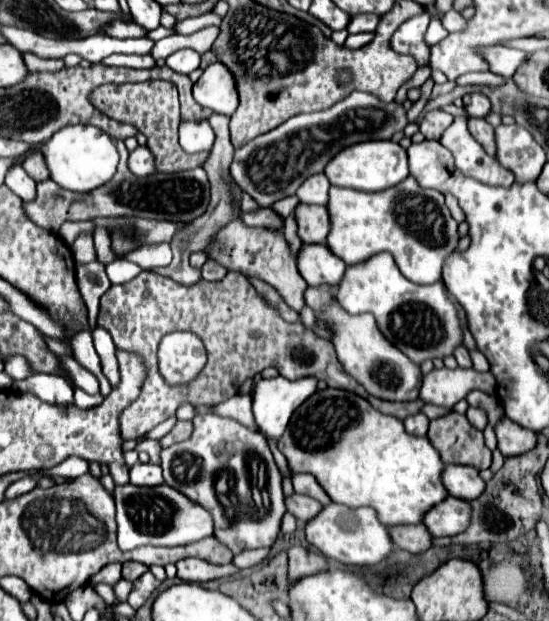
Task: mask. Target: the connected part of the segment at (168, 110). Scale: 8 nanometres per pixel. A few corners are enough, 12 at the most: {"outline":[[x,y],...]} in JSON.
{"outline":[[170,81],[100,85],[90,103],[148,137],[156,171],[204,165],[184,153]]}

